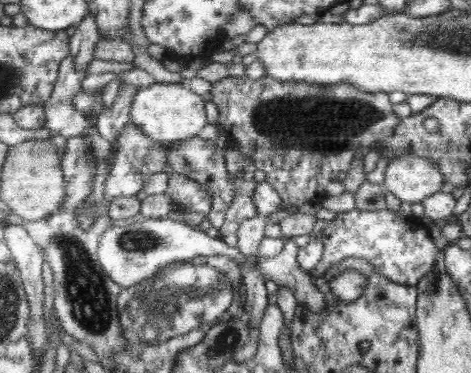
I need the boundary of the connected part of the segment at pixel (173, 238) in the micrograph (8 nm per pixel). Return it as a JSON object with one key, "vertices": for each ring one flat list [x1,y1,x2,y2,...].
{"vertices":[[142,219,136,223,112,226,102,233,97,247,97,258,106,275,118,285,131,287,151,278,172,263,192,258,224,255,240,265,243,262,238,247,228,246,220,237,212,238,205,231,172,219]]}

